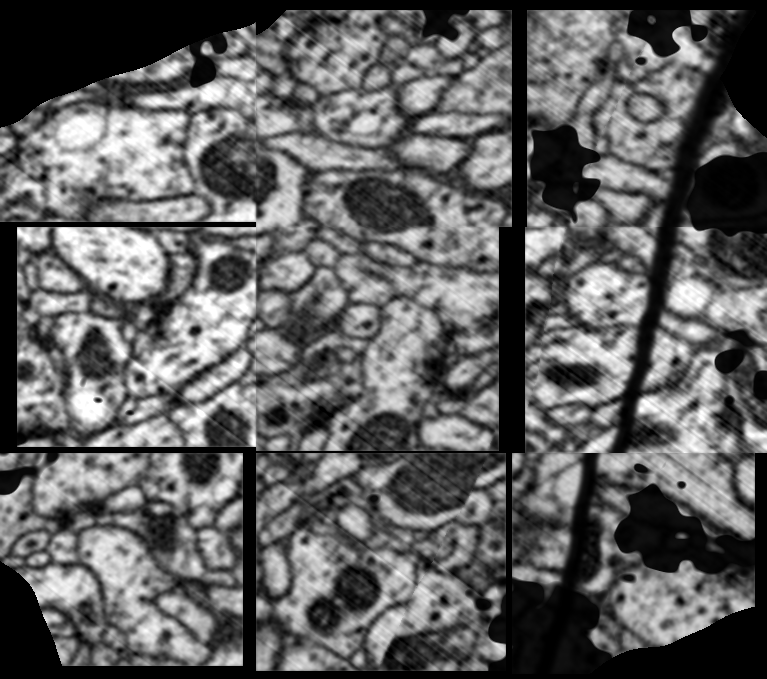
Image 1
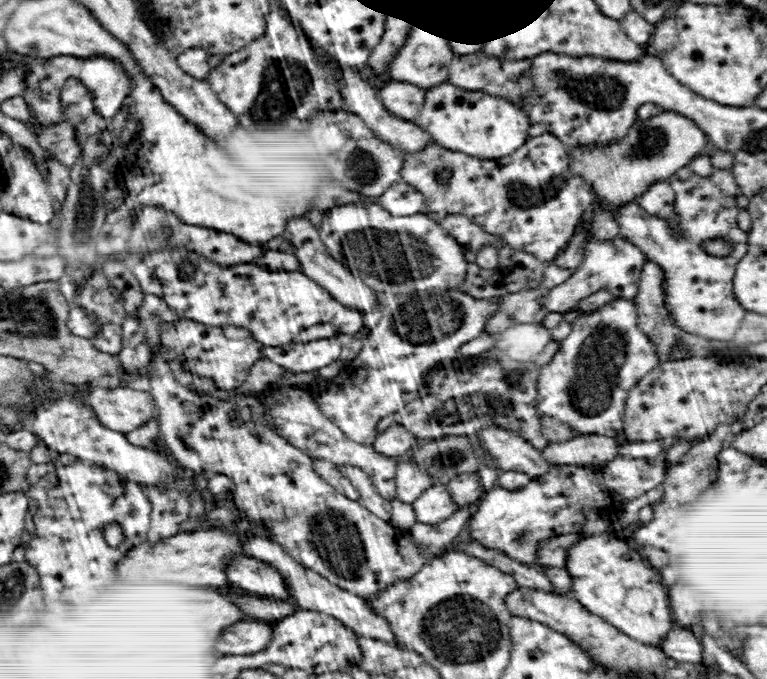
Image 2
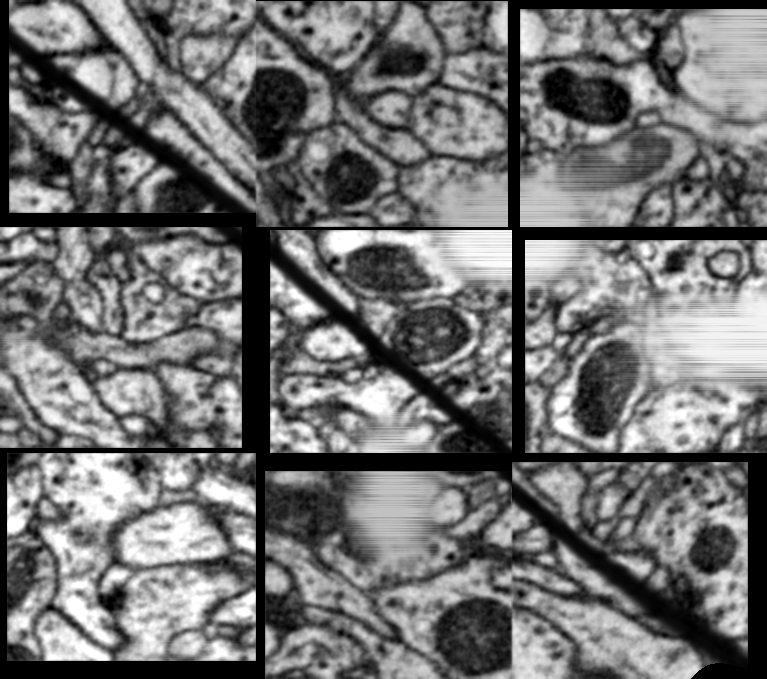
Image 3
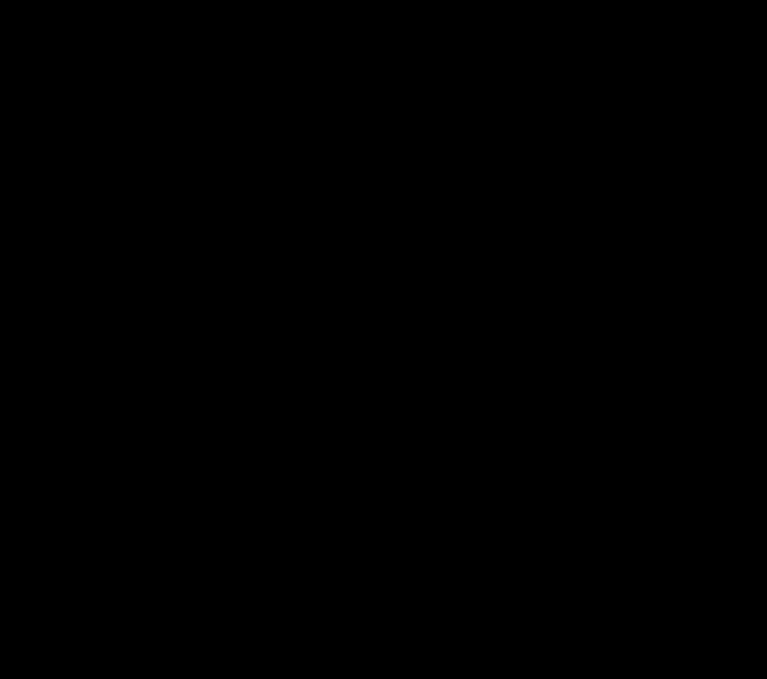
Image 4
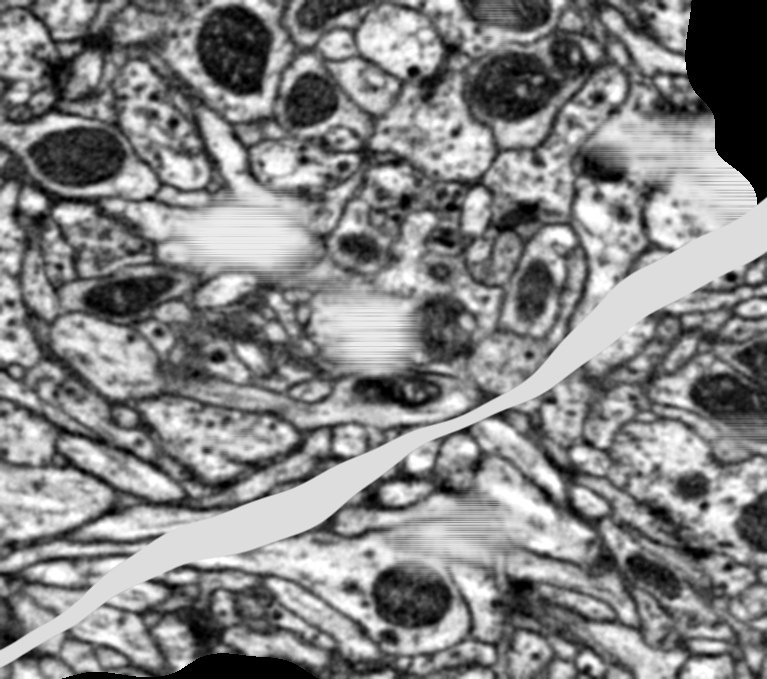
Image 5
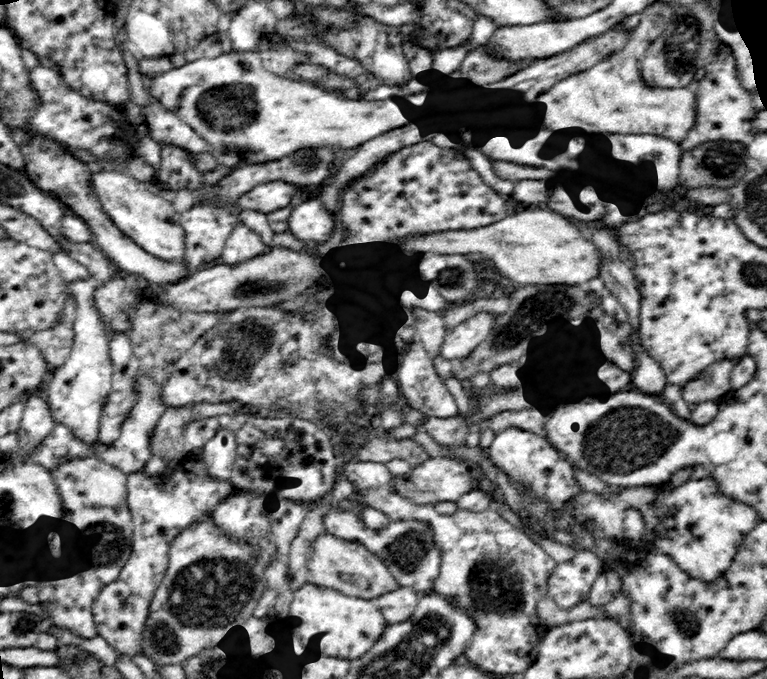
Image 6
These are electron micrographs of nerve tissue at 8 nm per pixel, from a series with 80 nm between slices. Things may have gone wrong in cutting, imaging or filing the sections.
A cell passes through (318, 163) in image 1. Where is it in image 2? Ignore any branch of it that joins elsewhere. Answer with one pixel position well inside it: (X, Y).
(309, 590)

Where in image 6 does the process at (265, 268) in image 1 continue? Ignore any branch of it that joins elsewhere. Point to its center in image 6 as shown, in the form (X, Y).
(308, 222)

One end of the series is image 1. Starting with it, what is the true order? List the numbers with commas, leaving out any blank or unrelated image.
1, 2, 3, 5, 6

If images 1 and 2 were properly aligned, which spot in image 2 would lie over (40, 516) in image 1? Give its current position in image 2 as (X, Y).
(766, 367)

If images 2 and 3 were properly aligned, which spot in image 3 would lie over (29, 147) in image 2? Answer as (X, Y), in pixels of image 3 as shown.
(52, 116)

